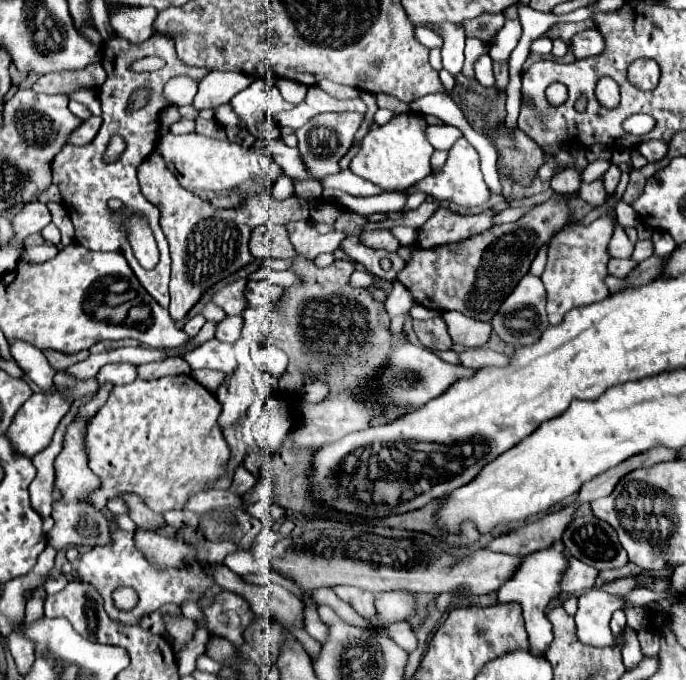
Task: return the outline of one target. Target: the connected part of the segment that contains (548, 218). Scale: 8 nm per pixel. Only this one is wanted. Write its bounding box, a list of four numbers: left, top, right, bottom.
[397,195,571,323]

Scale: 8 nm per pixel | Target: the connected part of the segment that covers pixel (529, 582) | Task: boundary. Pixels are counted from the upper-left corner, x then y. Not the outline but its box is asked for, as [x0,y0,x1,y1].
[497,543,567,659]

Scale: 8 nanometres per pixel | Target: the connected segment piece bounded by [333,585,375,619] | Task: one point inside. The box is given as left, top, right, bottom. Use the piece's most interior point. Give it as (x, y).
(363, 602)

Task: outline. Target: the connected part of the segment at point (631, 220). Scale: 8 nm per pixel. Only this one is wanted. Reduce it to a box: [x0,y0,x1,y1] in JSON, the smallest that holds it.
[615,201,639,227]

